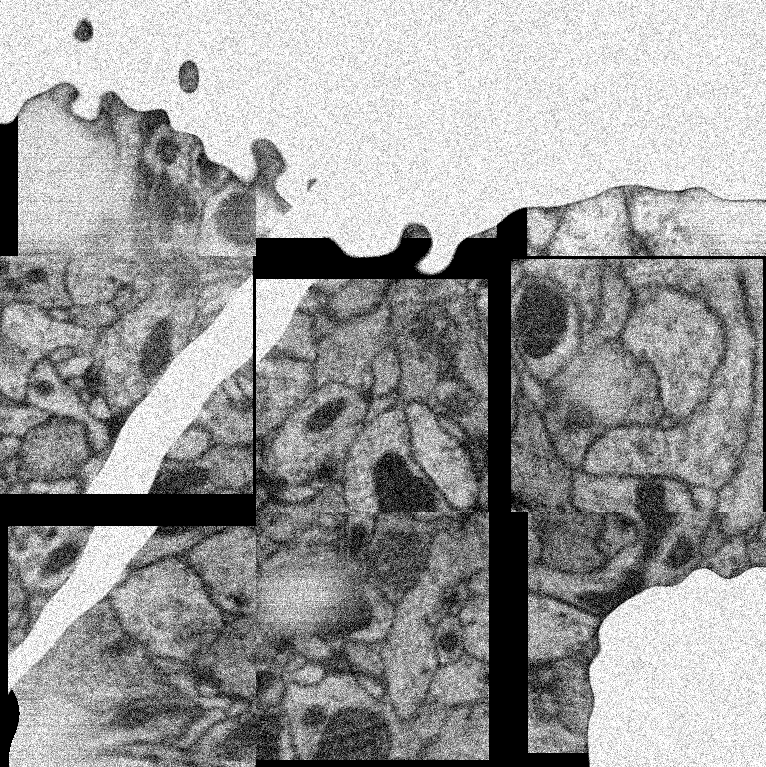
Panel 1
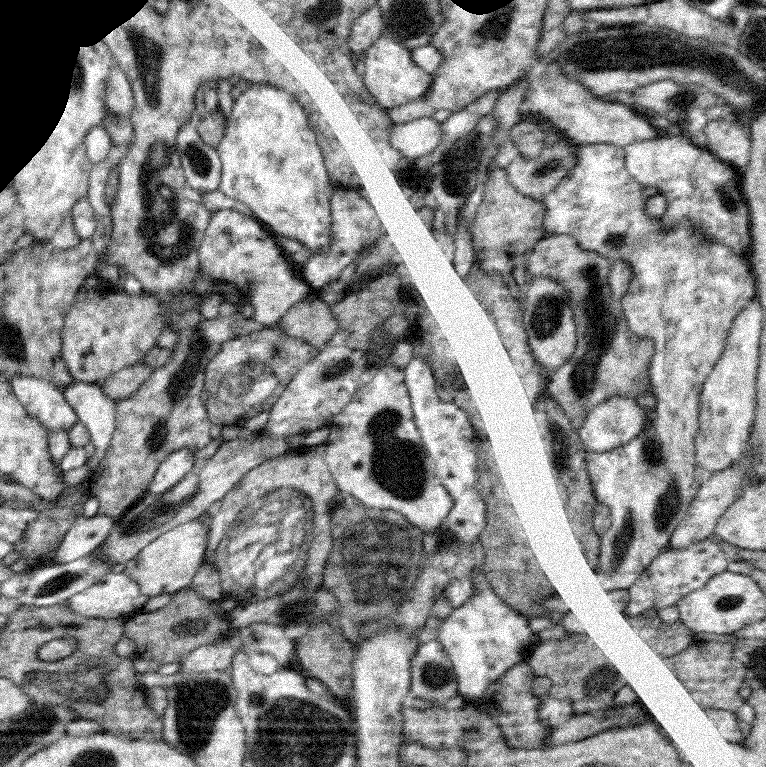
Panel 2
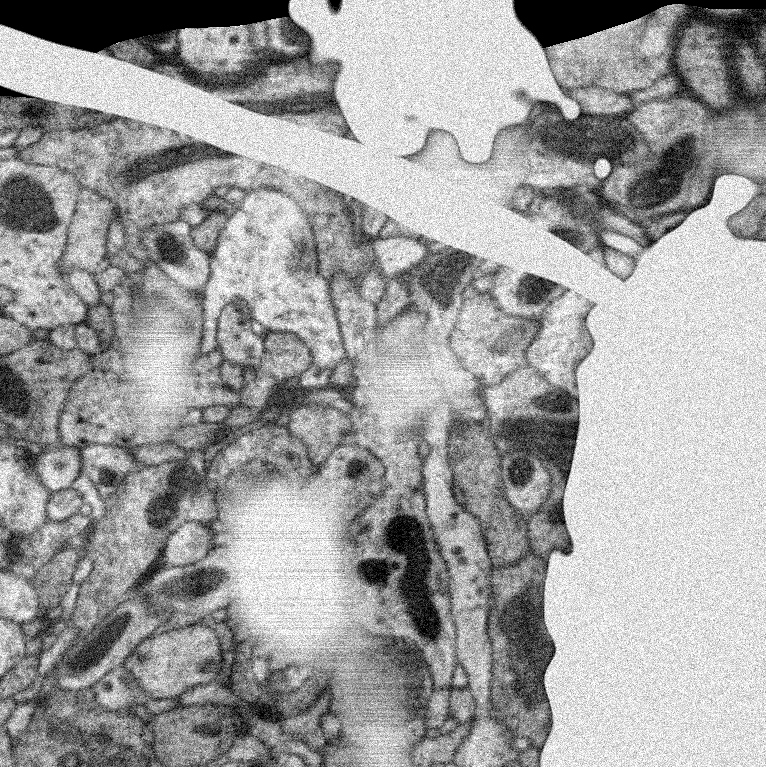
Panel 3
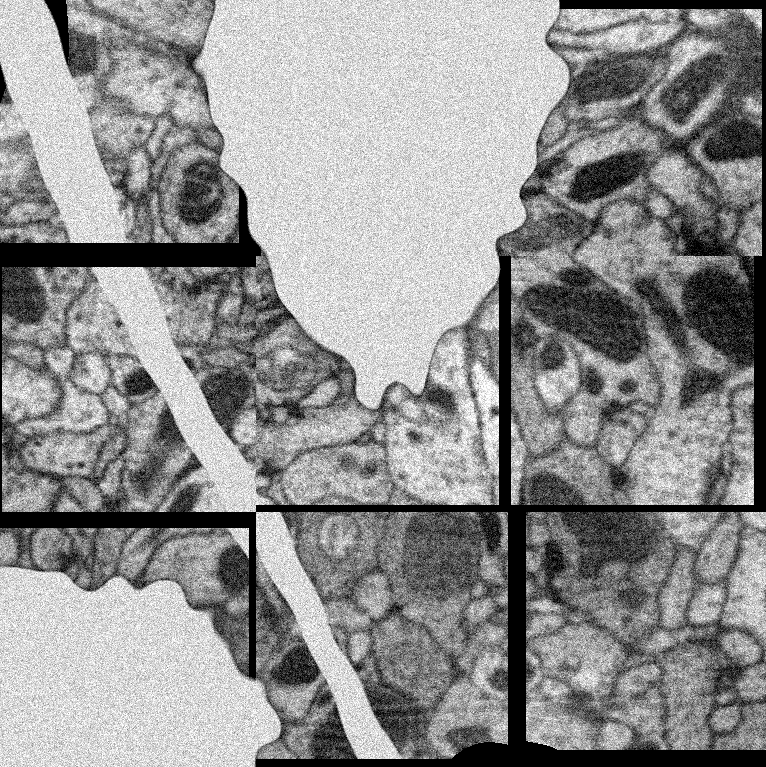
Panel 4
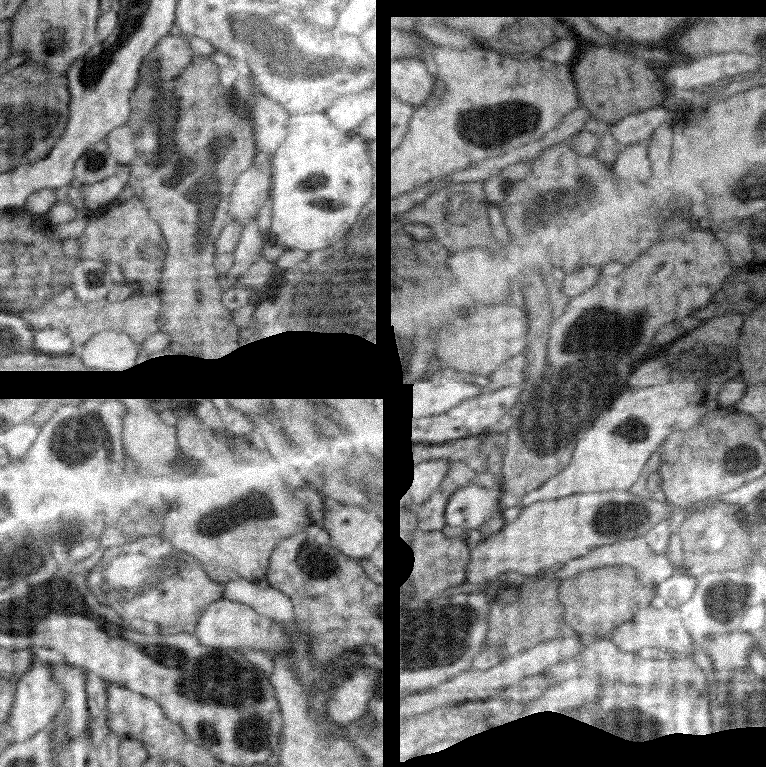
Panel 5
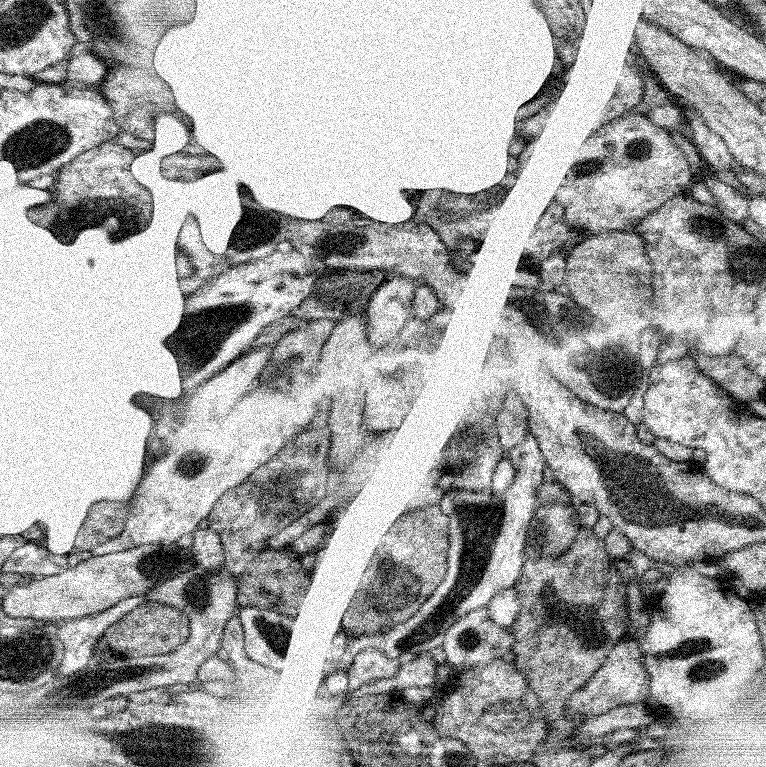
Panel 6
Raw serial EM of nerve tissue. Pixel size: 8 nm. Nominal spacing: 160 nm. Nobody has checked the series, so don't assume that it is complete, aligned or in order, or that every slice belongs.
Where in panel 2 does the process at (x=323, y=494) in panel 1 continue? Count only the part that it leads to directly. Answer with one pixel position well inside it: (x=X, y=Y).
(x=303, y=466)

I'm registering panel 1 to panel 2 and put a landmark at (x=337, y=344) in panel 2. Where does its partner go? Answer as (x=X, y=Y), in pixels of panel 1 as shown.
(x=336, y=373)

